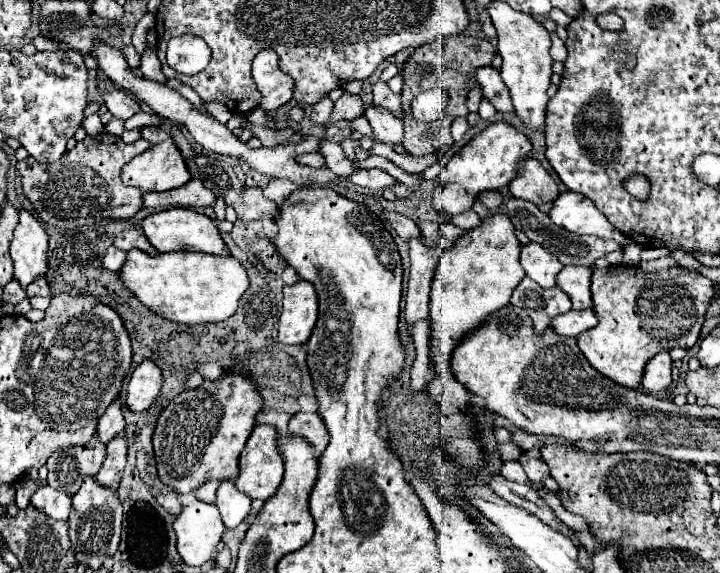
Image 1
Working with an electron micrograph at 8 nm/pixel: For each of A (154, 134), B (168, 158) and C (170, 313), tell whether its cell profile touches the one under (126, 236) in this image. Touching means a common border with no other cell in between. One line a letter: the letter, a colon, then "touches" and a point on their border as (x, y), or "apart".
A: apart
B: apart
C: touches (143, 252)

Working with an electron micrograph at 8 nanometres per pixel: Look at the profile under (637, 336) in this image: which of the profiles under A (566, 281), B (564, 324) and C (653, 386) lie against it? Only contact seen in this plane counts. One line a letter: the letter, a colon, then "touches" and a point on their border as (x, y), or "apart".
A: touches (589, 288)
B: touches (592, 326)
C: touches (647, 362)

